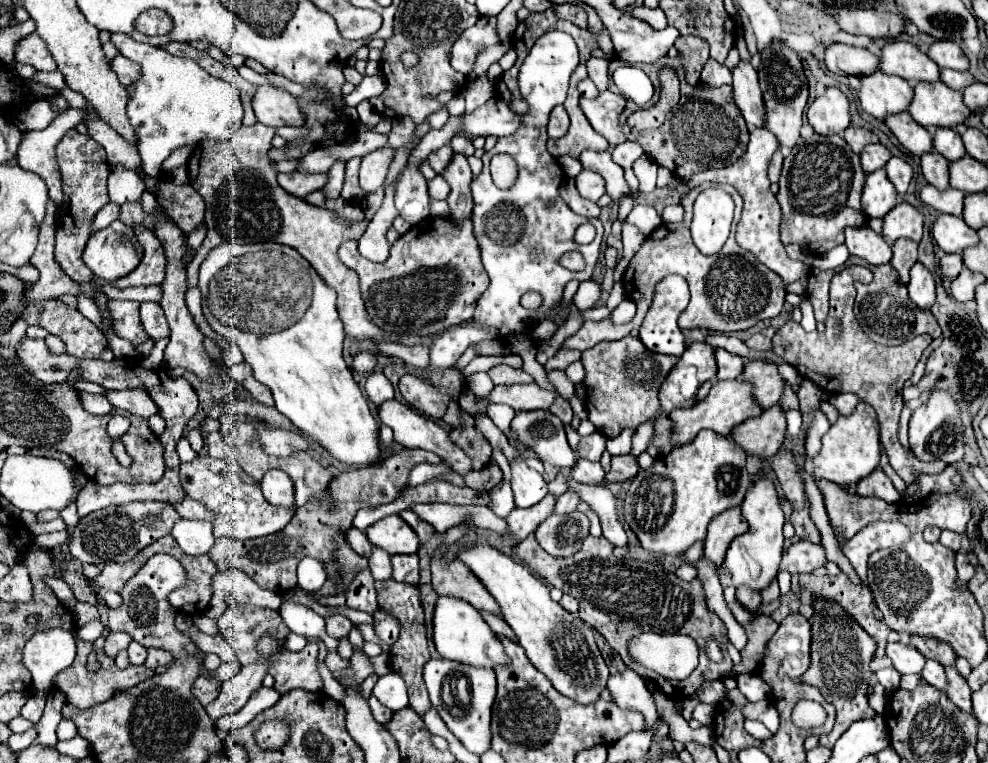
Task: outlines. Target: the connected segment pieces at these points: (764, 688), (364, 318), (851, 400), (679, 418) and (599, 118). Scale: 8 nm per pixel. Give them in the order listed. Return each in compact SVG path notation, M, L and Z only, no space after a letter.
M752 672L752 674L740 674L740 676L736 676L736 682L738 682L738 690L750 702L768 700L772 696L772 686L766 684L756 672Z
M260 122L254 126L242 126L226 142L204 142L192 150L188 158L188 178L194 190L206 202L206 226L208 234L202 246L198 248L194 260L188 264L188 288L194 288L198 282L198 268L208 252L222 242L238 244L258 244L258 242L278 242L298 250L318 272L318 276L338 292L338 314L344 324L344 334L352 336L356 342L372 340L380 342L382 332L376 328L366 314L364 300L358 286L358 276L354 270L346 268L338 258L338 246L346 240L358 240L368 220L346 224L338 214L306 204L302 198L296 198L284 192L276 182L276 170L268 160L266 152L270 150L270 140L274 128L268 128Z
M834 394L830 402L840 410L840 414L848 414L854 410L854 406L860 402L854 394Z
M740 380L714 382L710 394L702 402L696 402L692 408L680 408L670 412L670 420L672 420L670 440L672 440L672 446L682 446L692 442L700 430L712 430L720 436L728 436L736 424L760 414L762 414L762 408L754 402L752 386L748 382L740 382Z
M600 92L594 100L580 98L580 108L584 116L596 132L602 132L602 136L608 140L612 148L626 140L622 130L618 128L618 114L624 110L624 106L626 98L614 92Z

